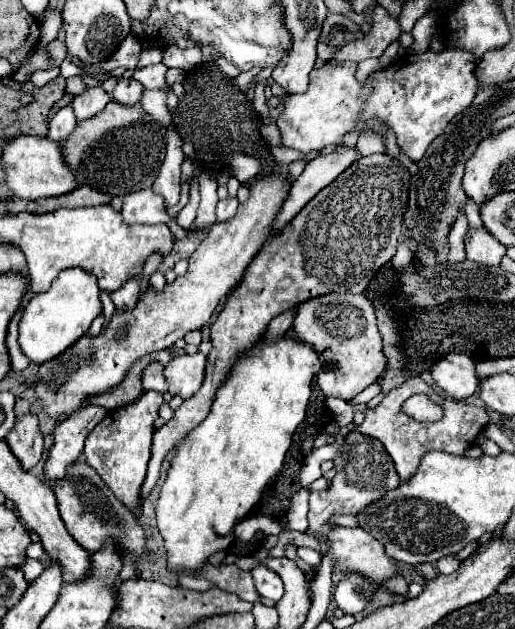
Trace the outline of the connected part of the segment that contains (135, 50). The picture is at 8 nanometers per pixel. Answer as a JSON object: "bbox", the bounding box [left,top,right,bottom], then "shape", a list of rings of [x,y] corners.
{"bbox":[101,35,141,73],"shape":[[[127,35],[125,41],[121,41],[119,49],[113,53],[113,57],[109,57],[109,61],[101,63],[101,69],[105,73],[117,69],[117,67],[125,67],[125,69],[135,69],[137,61],[139,61],[139,53],[141,53],[141,45],[137,41],[137,37]]]}

